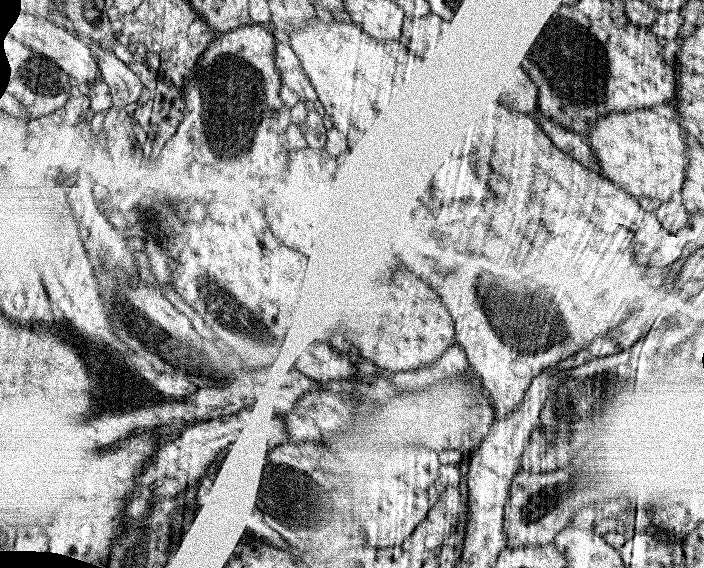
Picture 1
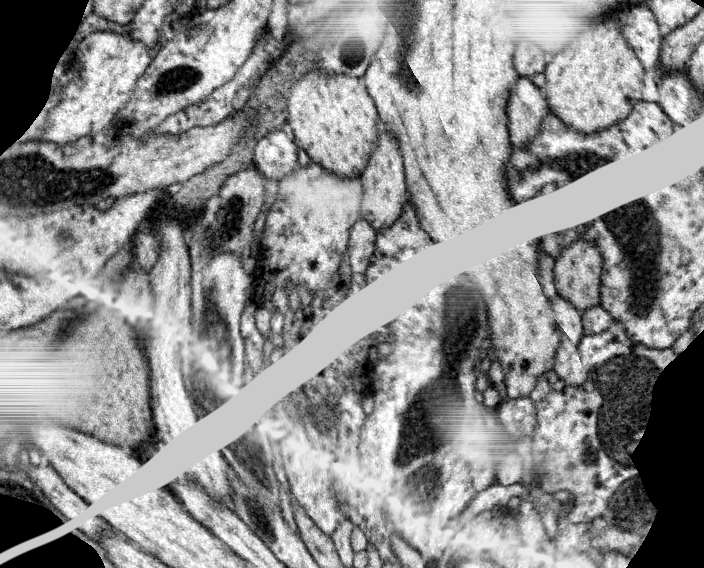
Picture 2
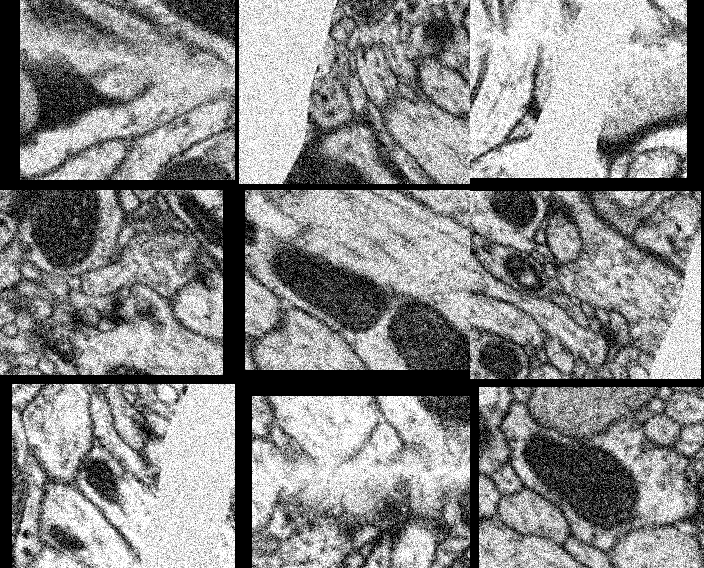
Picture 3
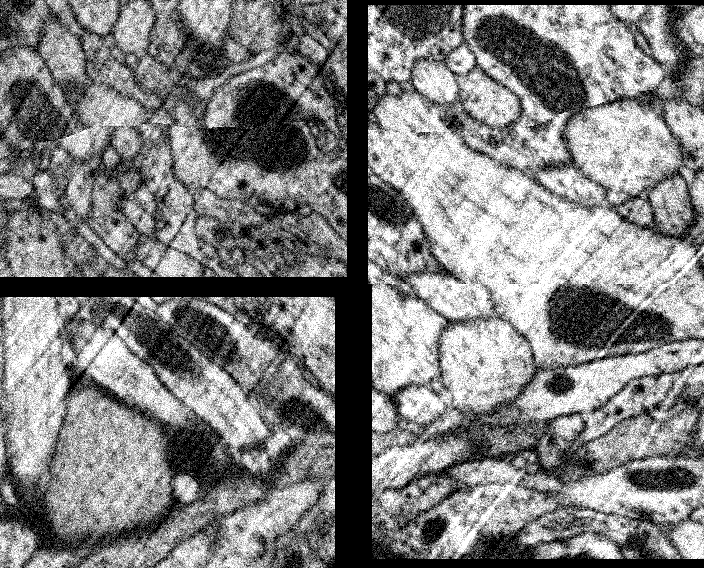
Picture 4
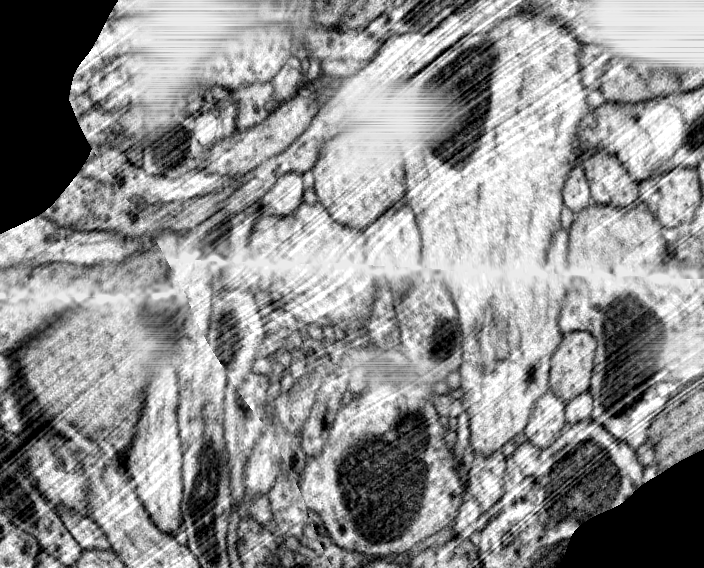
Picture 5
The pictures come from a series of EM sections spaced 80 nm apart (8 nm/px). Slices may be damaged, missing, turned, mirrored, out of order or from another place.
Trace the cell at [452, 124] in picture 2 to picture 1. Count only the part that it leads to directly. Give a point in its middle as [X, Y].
[531, 297]

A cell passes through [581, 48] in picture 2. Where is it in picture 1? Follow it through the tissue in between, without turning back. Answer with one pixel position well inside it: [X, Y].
[646, 155]

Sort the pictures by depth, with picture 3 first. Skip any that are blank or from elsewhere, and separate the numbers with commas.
3, 1, 5, 4, 2

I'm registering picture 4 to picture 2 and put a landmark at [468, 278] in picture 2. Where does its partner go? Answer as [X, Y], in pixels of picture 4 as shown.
[422, 218]

